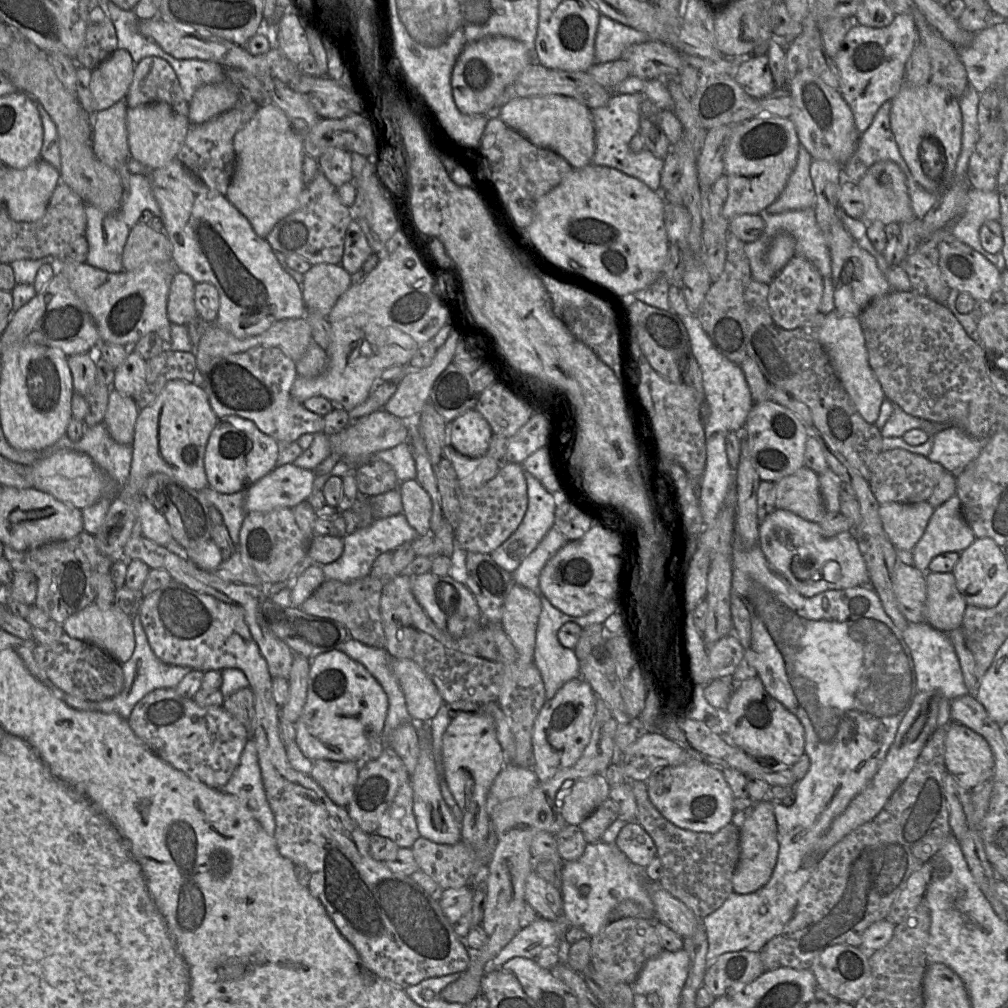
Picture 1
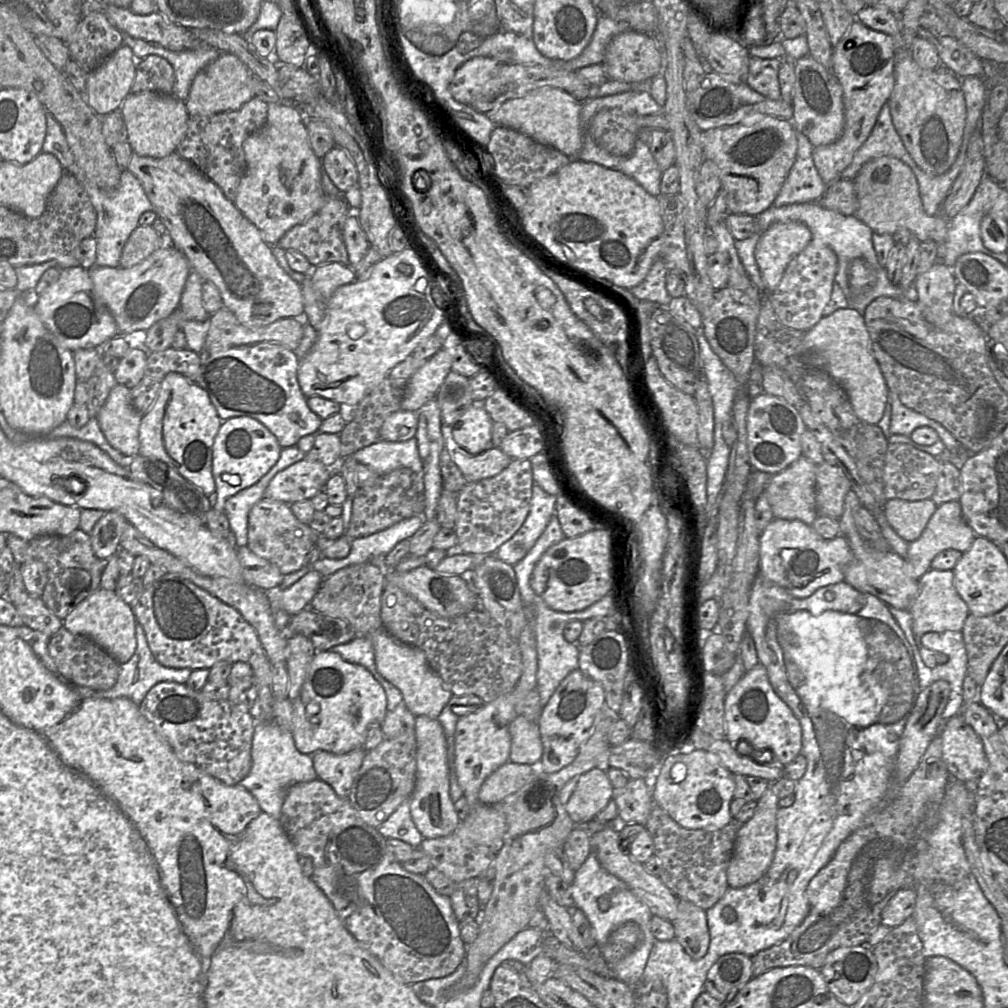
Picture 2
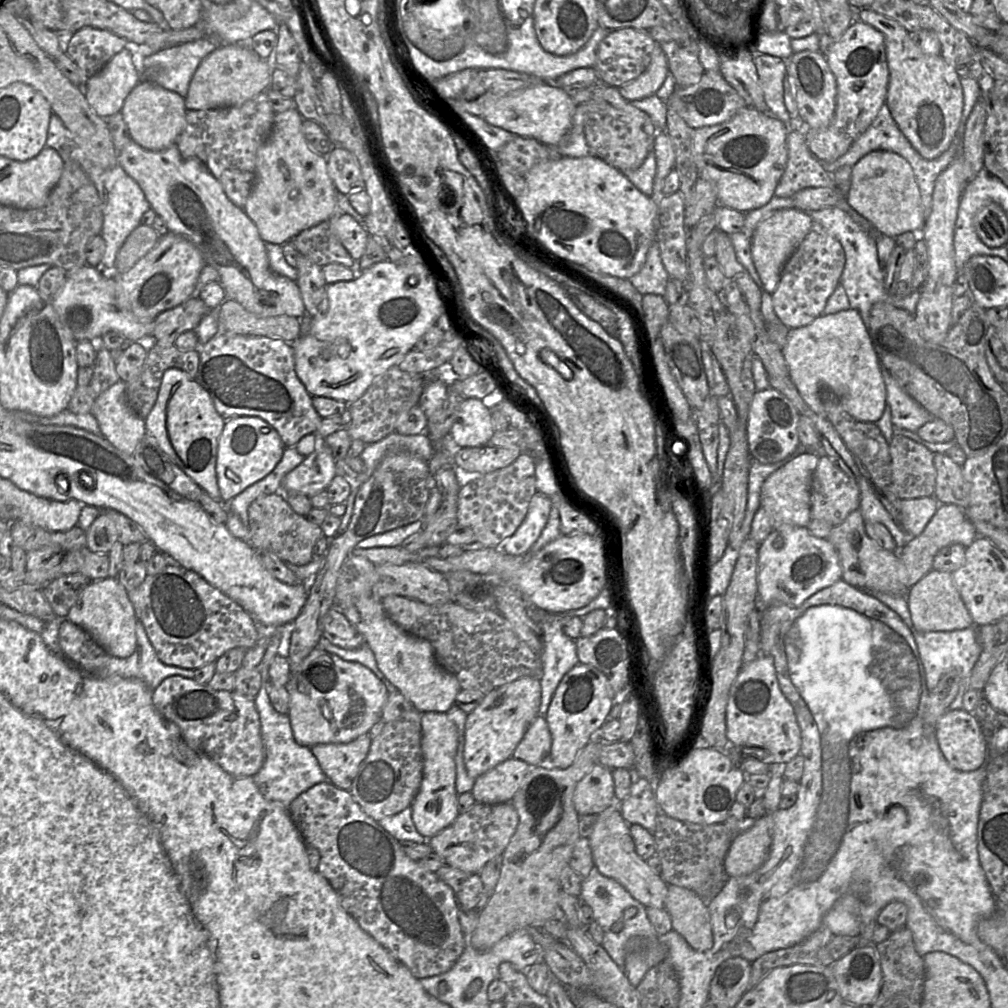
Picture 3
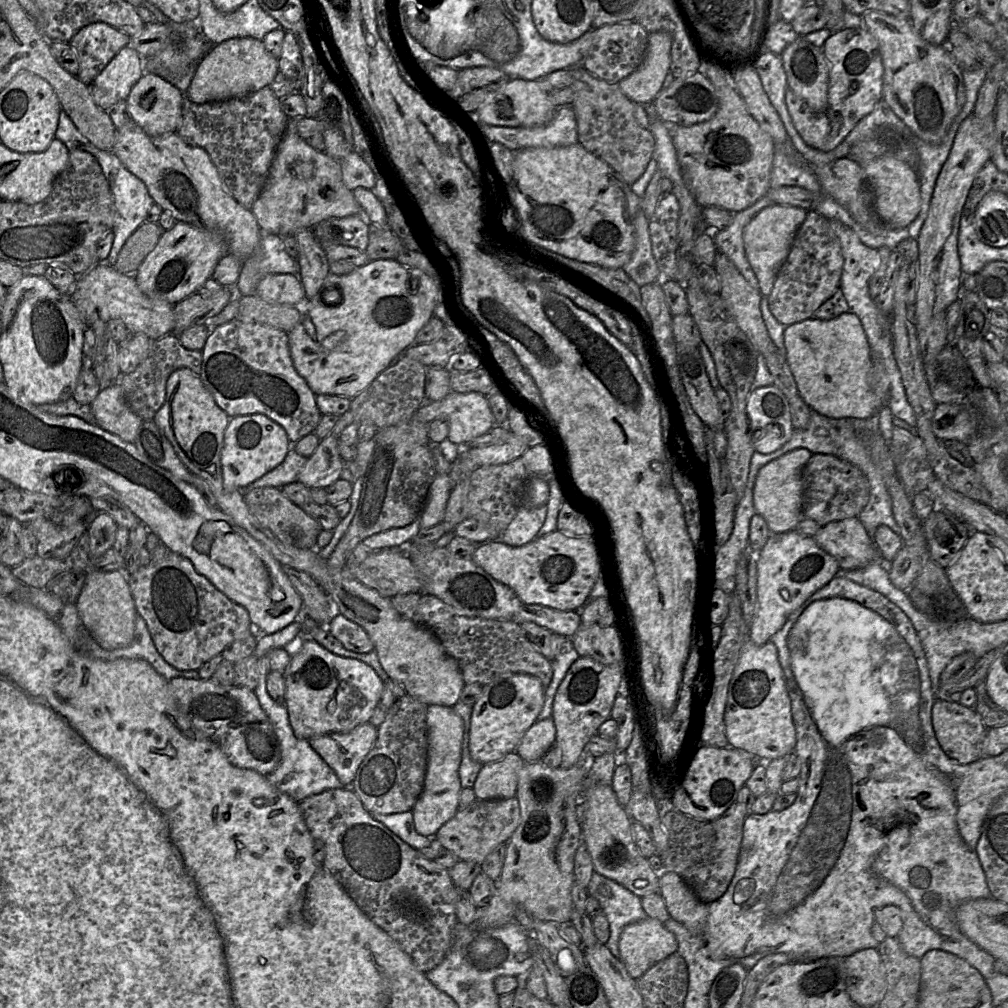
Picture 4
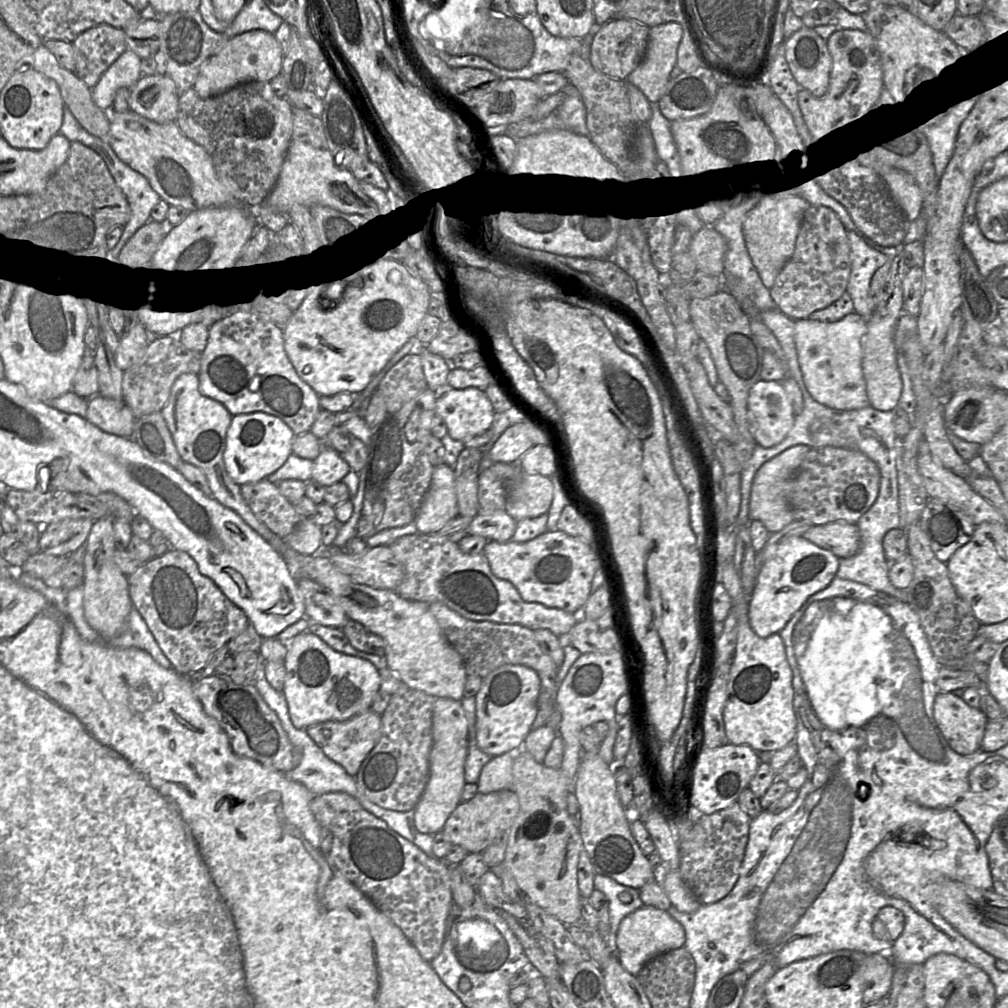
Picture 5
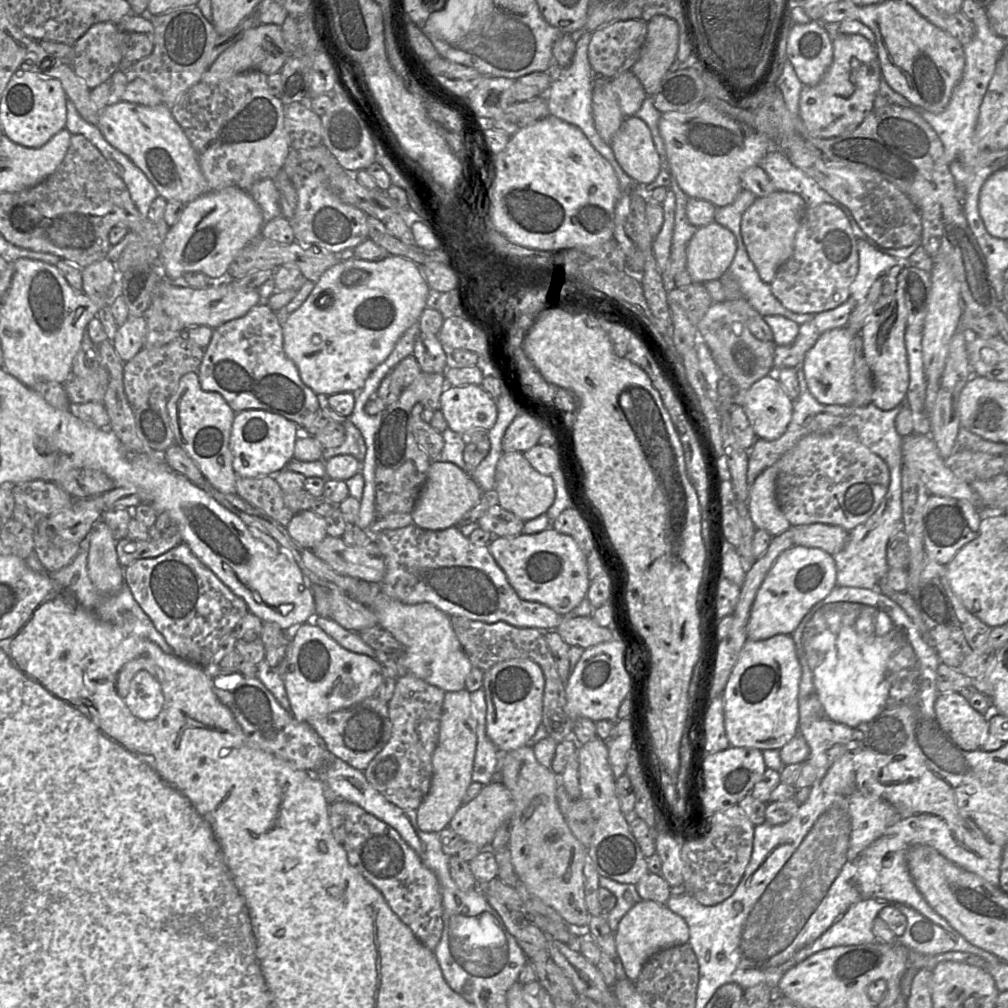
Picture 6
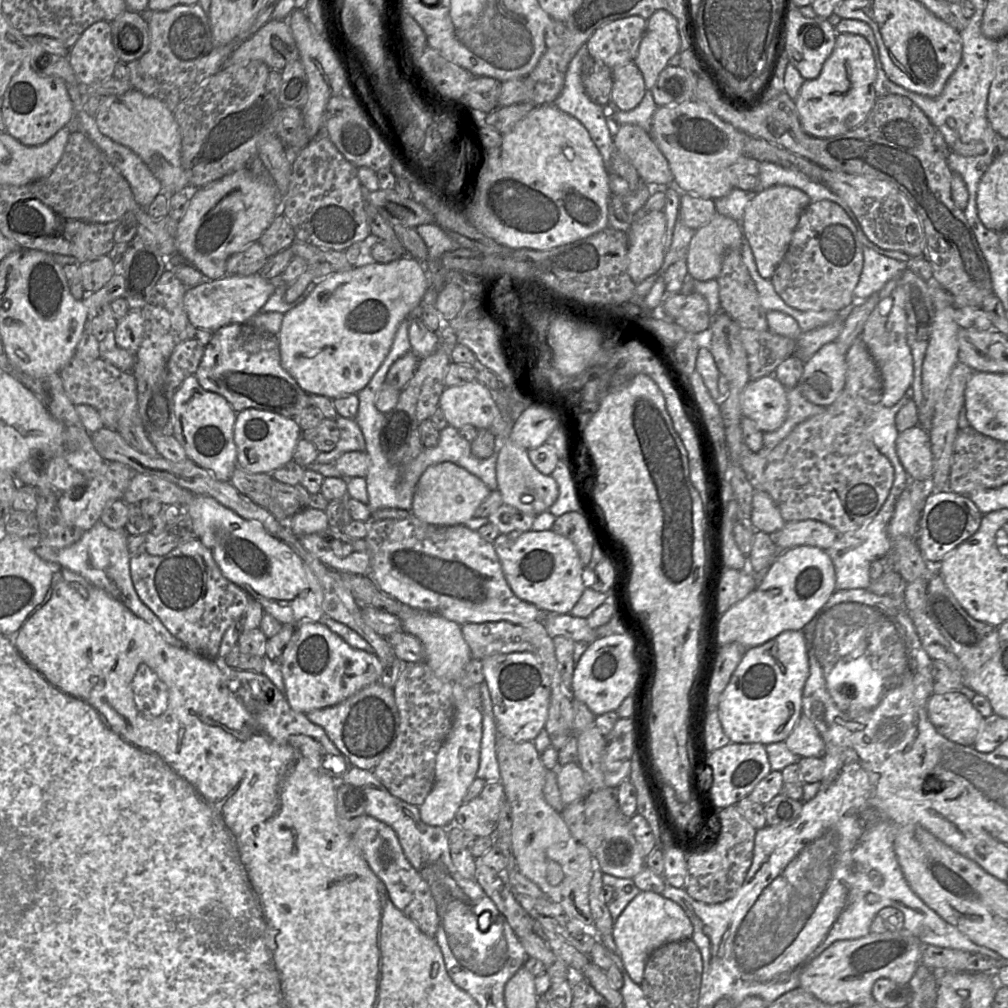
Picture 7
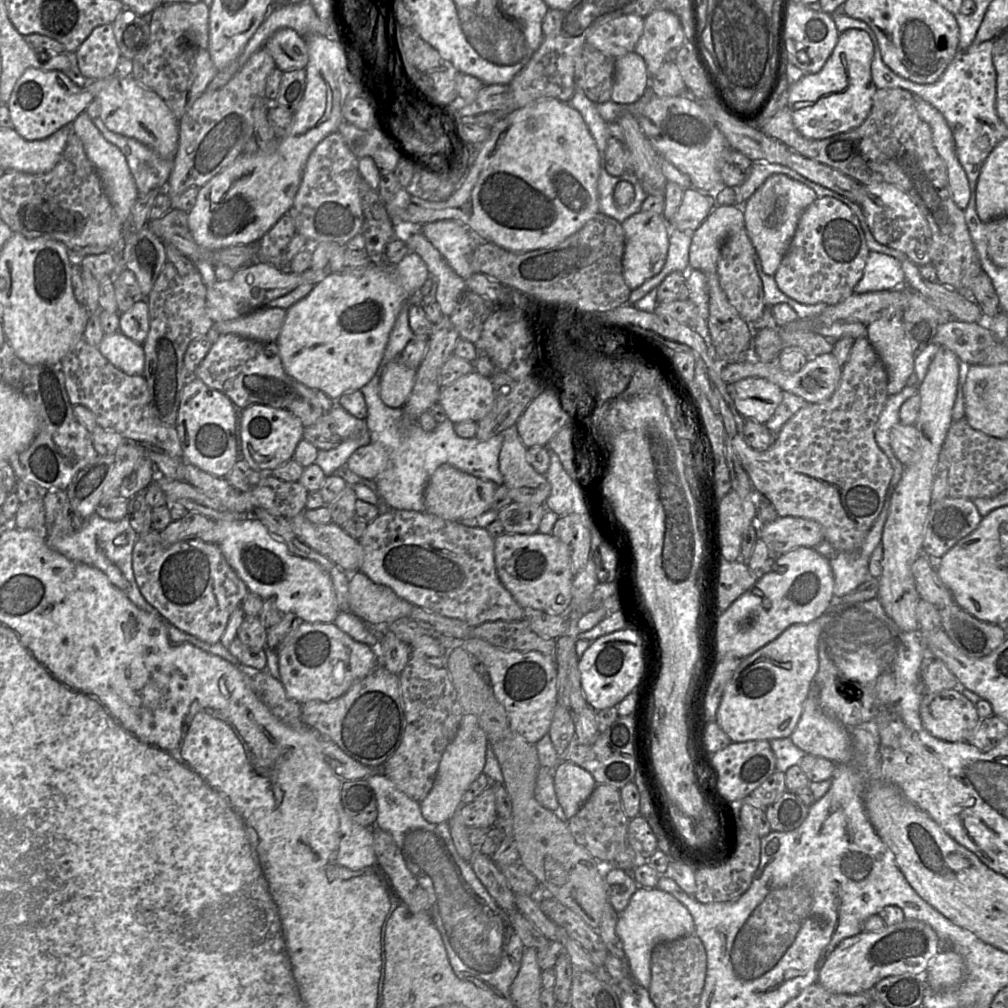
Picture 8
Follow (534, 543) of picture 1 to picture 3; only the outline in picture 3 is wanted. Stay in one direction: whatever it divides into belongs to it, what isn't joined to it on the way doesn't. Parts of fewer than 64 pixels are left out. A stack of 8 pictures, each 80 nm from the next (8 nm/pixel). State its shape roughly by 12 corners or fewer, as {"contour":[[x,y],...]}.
{"contour":[[539,490],[516,532],[497,549],[526,554],[543,531],[551,498]]}

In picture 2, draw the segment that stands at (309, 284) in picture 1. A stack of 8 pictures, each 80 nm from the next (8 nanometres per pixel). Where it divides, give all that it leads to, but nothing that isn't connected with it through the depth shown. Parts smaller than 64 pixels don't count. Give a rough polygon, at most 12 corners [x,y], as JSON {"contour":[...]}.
{"contour":[[338,262],[313,267],[313,287],[326,301],[338,287],[356,280]]}

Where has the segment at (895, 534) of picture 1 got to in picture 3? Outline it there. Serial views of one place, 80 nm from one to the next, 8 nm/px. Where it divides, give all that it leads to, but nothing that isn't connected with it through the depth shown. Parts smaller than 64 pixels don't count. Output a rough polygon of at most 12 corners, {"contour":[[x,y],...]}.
{"contour":[[934,496],[899,500],[899,525],[919,535],[935,513]]}

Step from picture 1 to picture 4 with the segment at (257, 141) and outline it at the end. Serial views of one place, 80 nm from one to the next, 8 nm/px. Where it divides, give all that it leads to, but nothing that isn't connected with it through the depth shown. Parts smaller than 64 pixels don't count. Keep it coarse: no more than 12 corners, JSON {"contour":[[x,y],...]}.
{"contour":[[289,118],[251,207],[281,237],[363,213]]}

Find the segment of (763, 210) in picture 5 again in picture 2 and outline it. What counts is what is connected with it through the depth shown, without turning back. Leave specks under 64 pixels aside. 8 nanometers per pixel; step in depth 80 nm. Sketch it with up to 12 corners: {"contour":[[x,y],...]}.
{"contour":[[799,221],[774,223],[755,259],[768,292],[811,240]]}

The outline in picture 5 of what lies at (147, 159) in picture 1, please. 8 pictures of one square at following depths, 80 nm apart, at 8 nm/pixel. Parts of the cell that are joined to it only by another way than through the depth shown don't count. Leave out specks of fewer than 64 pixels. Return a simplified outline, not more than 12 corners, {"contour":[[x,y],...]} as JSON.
{"contour":[[142,75],[128,110],[176,122],[179,98],[170,78]]}

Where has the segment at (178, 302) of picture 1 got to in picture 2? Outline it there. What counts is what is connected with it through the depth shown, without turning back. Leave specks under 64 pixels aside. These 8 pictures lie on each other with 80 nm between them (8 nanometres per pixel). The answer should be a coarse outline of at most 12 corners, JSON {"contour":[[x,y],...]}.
{"contour":[[190,272],[179,303],[183,321],[205,321],[205,281]]}

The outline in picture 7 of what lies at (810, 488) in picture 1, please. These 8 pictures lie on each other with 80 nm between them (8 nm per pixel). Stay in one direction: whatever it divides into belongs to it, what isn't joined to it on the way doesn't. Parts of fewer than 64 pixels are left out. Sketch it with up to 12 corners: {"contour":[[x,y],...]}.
{"contour":[[754,490],[750,523],[774,535],[786,522],[771,496]]}

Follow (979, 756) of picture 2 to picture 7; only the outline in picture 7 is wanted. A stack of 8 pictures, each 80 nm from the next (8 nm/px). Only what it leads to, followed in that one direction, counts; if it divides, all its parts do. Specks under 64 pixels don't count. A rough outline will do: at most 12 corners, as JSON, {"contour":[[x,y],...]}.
{"contour":[[958,690],[933,693],[927,714],[941,735],[974,745],[984,721]]}

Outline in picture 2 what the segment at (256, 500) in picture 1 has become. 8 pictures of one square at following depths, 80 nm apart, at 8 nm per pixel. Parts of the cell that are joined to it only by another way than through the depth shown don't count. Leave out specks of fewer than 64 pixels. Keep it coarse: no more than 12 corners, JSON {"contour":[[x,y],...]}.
{"contour":[[303,459],[278,472],[263,499],[289,506],[325,491],[331,468]]}

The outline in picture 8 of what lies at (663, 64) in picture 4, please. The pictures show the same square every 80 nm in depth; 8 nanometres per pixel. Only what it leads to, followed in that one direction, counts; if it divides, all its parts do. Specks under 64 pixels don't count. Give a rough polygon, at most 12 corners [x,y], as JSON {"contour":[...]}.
{"contour":[[656,10],[644,18],[634,52],[652,79],[686,41],[680,19]]}

